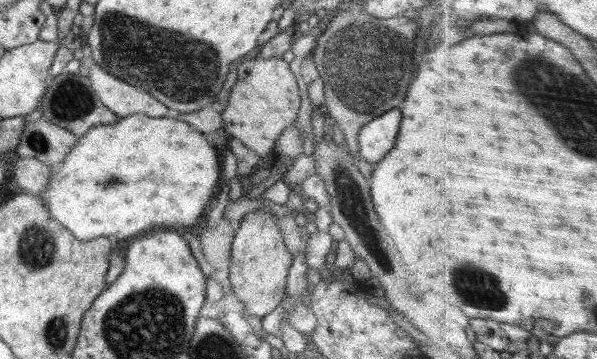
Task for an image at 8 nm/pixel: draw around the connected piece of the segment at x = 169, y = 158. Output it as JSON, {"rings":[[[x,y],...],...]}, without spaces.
{"rings":[[[145,114],[128,115],[125,118],[119,118],[115,124],[95,124],[87,131],[85,135],[78,138],[78,142],[68,152],[65,160],[55,168],[51,169],[51,176],[49,176],[48,183],[44,188],[44,196],[42,205],[47,209],[47,213],[51,215],[51,219],[55,219],[57,223],[61,223],[75,239],[79,241],[89,241],[97,237],[117,237],[118,240],[129,239],[129,237],[141,237],[141,231],[157,231],[159,227],[169,227],[169,229],[187,230],[188,225],[197,223],[199,217],[208,211],[210,200],[215,197],[219,191],[218,183],[221,178],[222,165],[219,164],[217,148],[210,145],[201,133],[194,131],[189,124],[176,118],[167,117],[151,117]]]}

